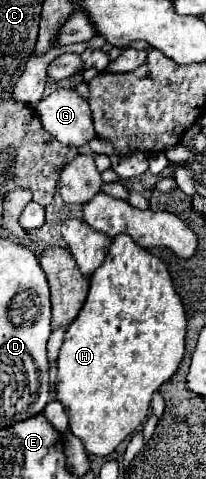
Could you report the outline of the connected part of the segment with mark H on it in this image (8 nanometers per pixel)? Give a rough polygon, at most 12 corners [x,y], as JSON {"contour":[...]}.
{"contour":[[116,235],[58,357],[88,453],[144,423],[182,361],[166,265]]}

